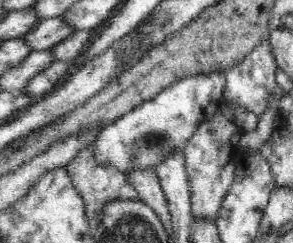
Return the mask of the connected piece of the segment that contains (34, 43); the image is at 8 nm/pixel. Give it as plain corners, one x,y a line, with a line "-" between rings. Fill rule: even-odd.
61,16
42,19
21,36
30,50
44,51
52,48
58,41
64,40
74,31
73,26
69,26

